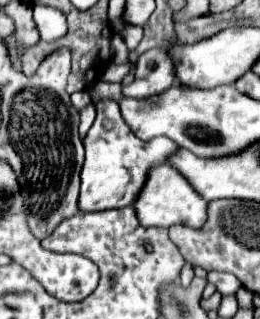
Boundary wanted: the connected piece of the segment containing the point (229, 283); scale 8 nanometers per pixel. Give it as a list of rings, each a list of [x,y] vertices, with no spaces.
[[[210,271],[207,281],[217,287],[217,291],[223,295],[236,294],[242,286],[241,282],[233,274],[226,272]]]

